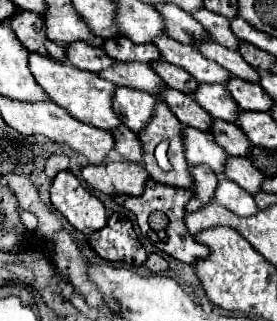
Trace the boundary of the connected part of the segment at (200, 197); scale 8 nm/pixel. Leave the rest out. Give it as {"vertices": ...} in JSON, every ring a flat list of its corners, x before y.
{"vertices":[[202,165,202,167,190,167,192,179,194,179,194,195,190,199,190,203,186,205,186,211,198,211,202,205,210,203,218,185,218,177,214,175,214,171,210,171,210,167]]}

